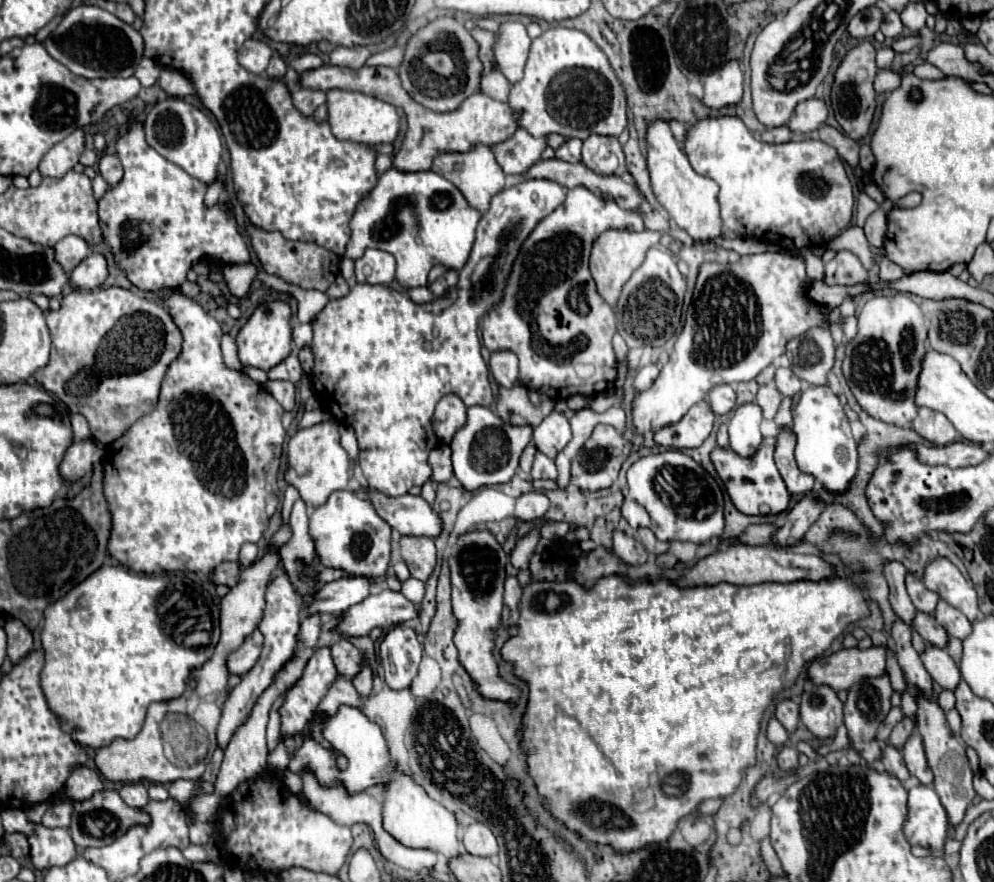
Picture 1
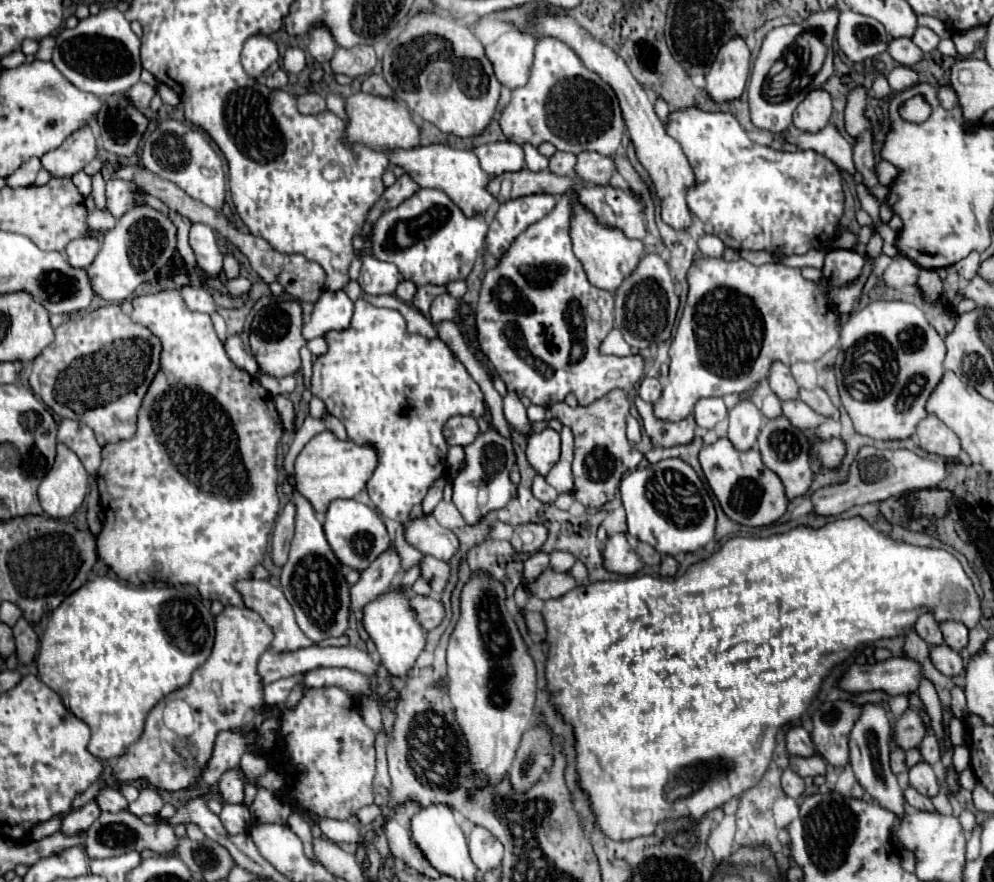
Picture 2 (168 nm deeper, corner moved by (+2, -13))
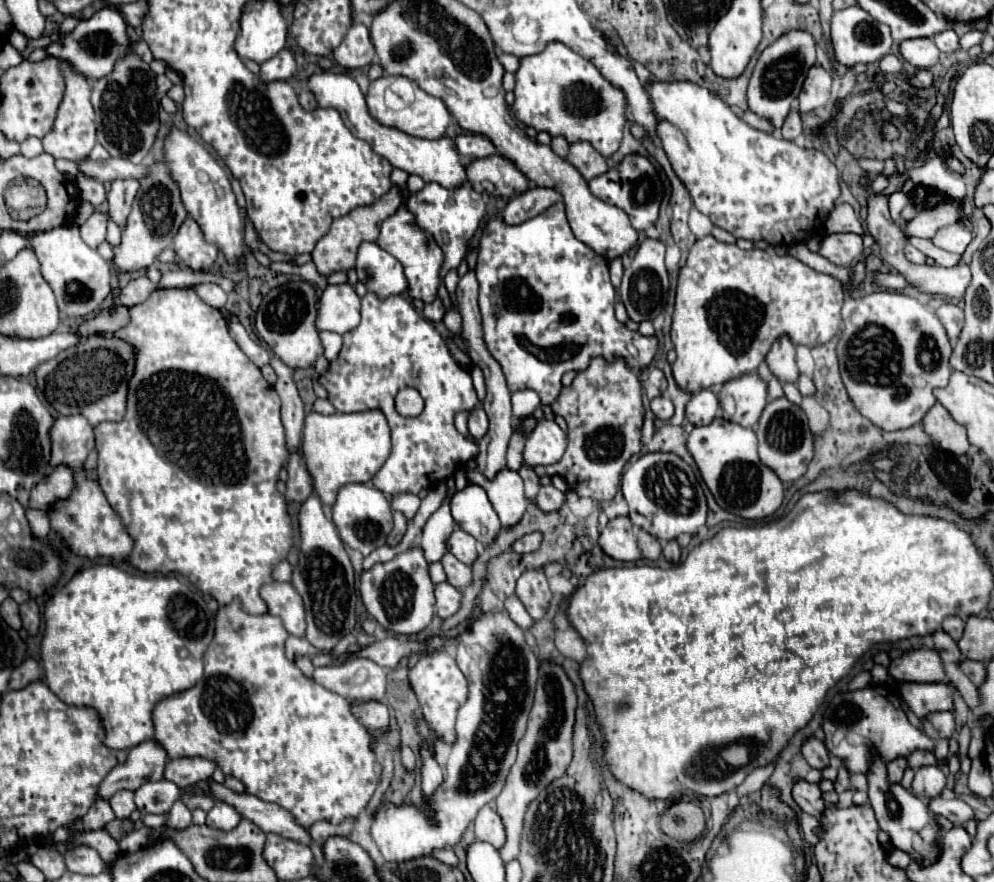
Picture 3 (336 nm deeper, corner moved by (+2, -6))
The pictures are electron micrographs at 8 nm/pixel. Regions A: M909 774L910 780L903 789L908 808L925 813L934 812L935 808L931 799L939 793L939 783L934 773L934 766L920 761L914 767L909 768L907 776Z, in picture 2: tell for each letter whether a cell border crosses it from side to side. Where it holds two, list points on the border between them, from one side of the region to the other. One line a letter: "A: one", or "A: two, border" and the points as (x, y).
A: two, border (907, 784), (919, 791), (930, 799)

